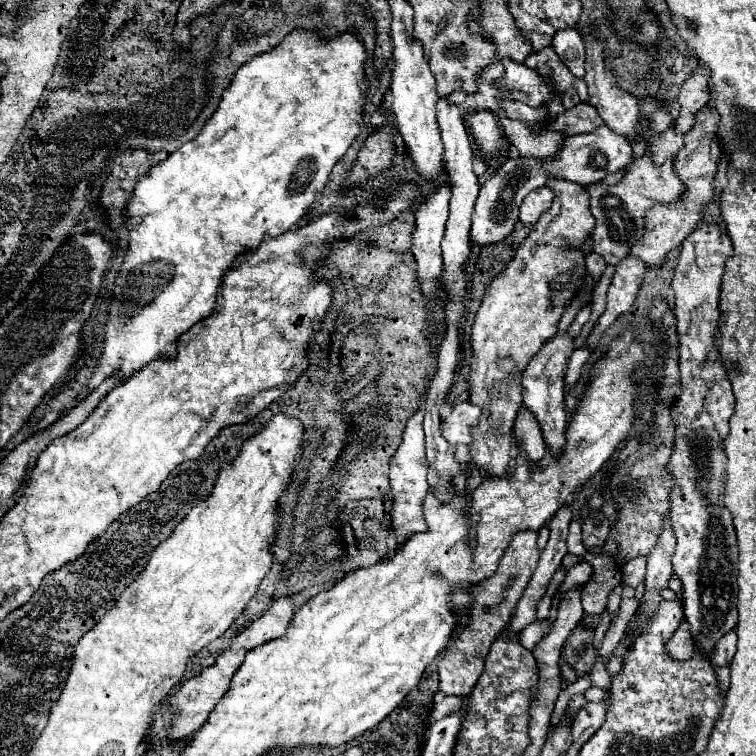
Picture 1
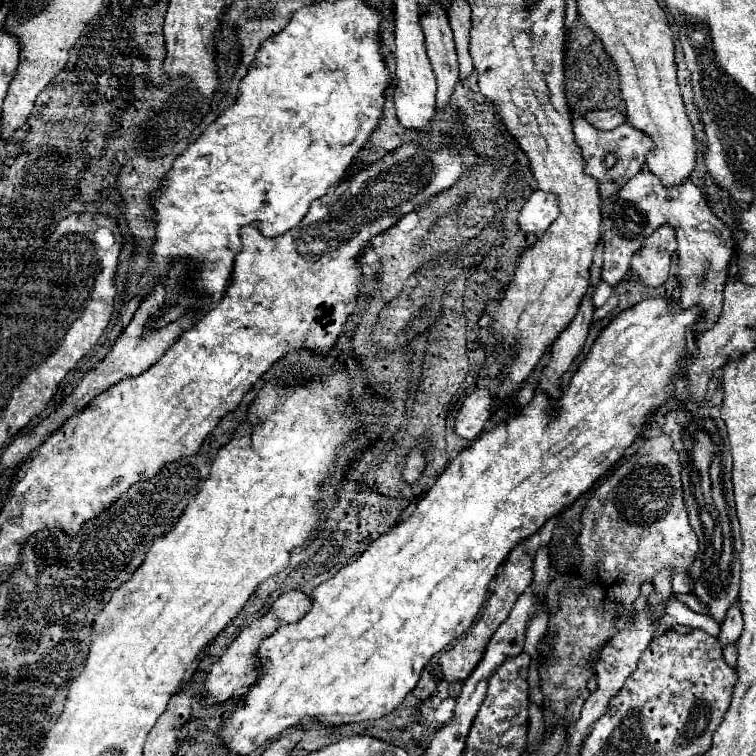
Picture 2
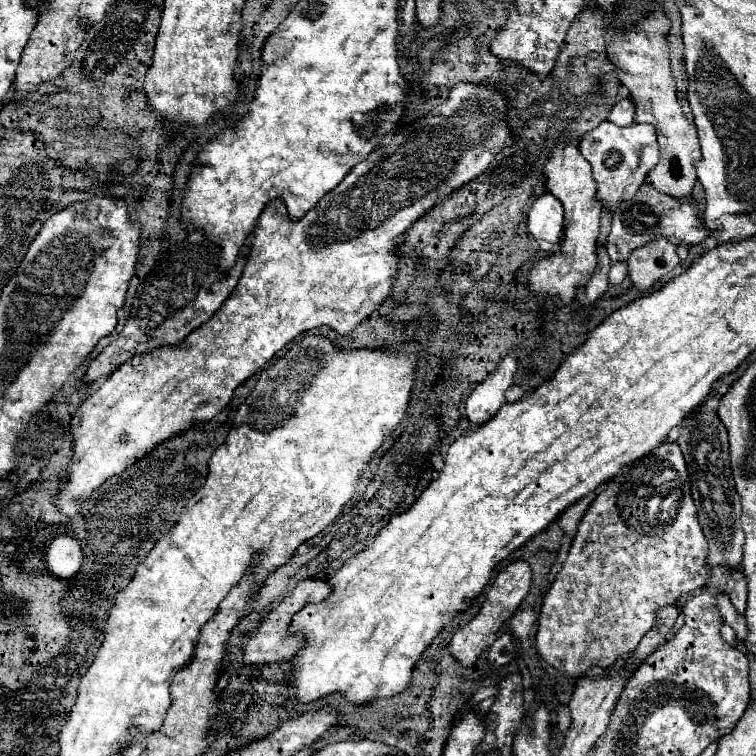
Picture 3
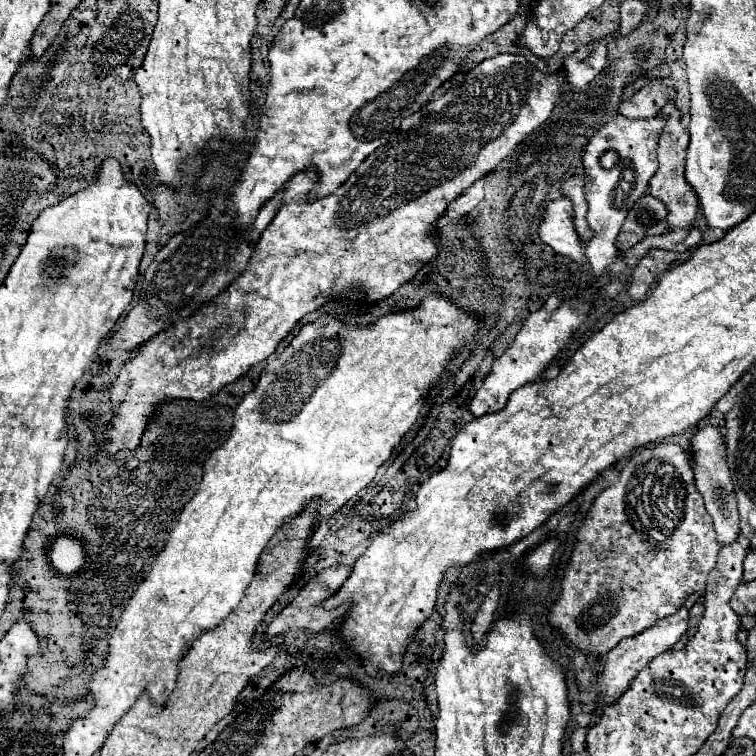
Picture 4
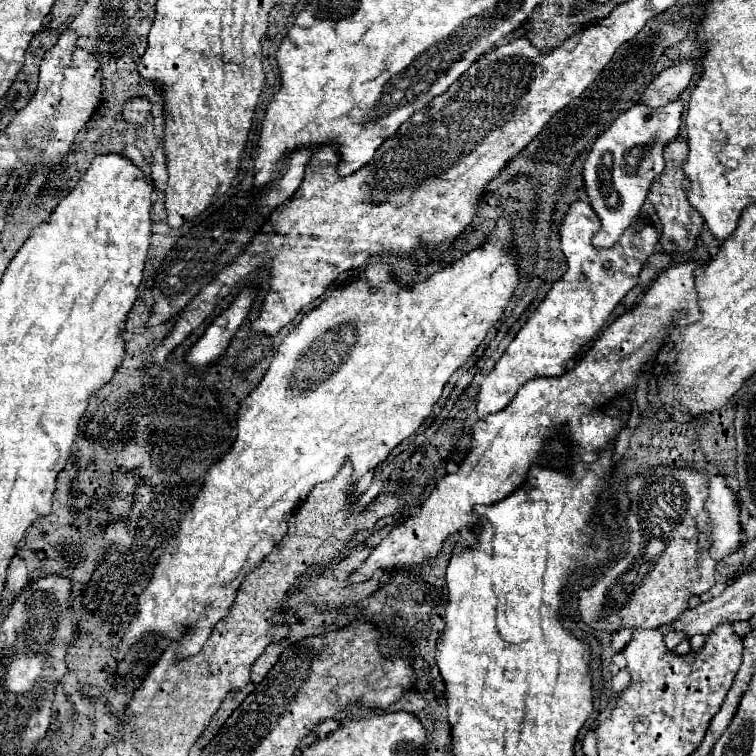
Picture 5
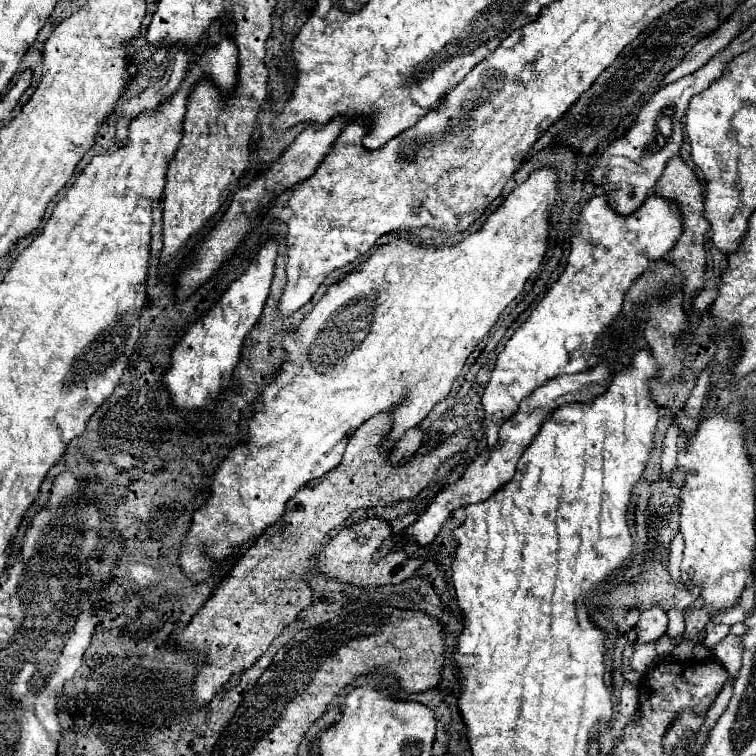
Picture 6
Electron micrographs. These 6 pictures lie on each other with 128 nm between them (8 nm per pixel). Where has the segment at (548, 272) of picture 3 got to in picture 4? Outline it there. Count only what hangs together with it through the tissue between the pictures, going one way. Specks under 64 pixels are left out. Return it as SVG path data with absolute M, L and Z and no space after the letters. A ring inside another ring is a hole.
M576 174L568 180L564 180L562 190L574 204L574 224L576 224L576 230L578 230L582 242L586 242L588 236L592 236L592 234L588 232L588 224L586 224L586 206L588 204L584 198L584 176Z

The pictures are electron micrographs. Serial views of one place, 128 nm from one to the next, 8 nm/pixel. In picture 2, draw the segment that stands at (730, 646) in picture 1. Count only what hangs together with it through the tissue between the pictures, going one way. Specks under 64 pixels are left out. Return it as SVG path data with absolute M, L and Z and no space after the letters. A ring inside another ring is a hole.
M734 602L728 612L726 612L726 618L724 618L724 624L722 624L722 632L720 632L720 644L726 646L728 642L736 642L740 638L740 632L742 632L742 612L740 612L740 606L738 602Z

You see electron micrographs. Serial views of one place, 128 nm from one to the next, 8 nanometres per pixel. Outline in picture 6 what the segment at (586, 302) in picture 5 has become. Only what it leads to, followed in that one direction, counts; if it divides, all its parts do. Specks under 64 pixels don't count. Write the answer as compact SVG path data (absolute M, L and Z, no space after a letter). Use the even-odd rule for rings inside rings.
M660 194L648 196L644 204L628 216L616 212L608 196L594 196L584 204L580 218L576 222L574 236L570 240L570 256L564 274L538 302L538 306L532 310L528 320L506 342L504 350L498 354L496 366L492 370L492 378L484 390L482 406L486 412L486 434L488 434L490 448L496 446L498 442L500 426L518 412L520 402L526 396L530 396L536 388L544 386L546 382L550 382L560 374L584 372L598 364L596 346L602 334L608 332L608 326L612 326L612 322L618 318L626 290L652 262L664 258L676 246L680 232L682 232L680 206L674 200L668 200Z

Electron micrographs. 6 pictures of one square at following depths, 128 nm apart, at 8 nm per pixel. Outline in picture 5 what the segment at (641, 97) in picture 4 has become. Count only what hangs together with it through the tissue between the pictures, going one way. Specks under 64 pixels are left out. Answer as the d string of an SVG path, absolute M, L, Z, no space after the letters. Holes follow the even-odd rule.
M688 58L688 60L684 60L684 62L676 64L676 66L660 72L650 82L650 86L642 94L640 102L648 104L652 108L666 106L668 102L672 102L672 100L676 100L680 96L680 92L690 84L690 80L696 74L696 70L698 70L698 62Z

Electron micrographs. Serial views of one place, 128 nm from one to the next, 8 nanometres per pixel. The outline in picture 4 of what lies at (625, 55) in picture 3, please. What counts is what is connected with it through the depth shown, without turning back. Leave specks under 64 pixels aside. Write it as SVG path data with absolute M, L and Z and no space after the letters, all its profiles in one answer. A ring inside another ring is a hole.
M666 104L660 112L660 116L668 116L670 122L666 122L662 134L660 134L660 142L658 142L658 162L660 168L656 170L656 174L652 176L650 184L648 184L648 194L658 198L660 202L664 202L668 216L668 228L670 230L690 230L694 228L694 220L698 216L698 200L696 194L688 188L686 180L684 180L684 150L690 142L688 130L680 126L680 112L676 110L674 104Z

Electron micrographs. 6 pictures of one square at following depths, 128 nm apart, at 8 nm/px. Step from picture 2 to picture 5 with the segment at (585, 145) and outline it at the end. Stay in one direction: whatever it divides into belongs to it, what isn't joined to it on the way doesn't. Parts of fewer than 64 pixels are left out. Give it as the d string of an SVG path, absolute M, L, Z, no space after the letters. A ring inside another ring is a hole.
M676 98L674 102L660 108L634 104L628 112L618 116L612 126L594 142L584 162L582 176L590 204L602 222L602 230L594 236L596 246L614 246L620 234L638 218L640 208L646 202L650 184L664 170L664 146L678 138L682 110L682 98ZM606 154L610 156L610 164L606 164Z

